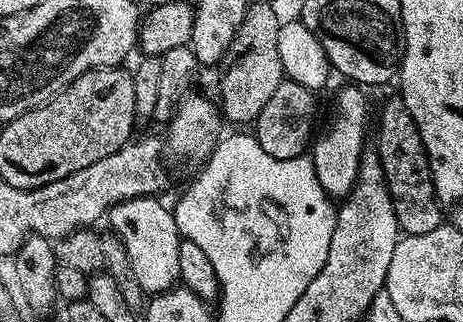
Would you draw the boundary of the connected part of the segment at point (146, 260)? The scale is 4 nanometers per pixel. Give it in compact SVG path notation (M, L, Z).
M137 196L122 200L108 213L108 221L113 235L122 240L127 248L128 259L136 281L143 293L166 292L179 283L180 274L180 237L174 221L174 213L161 204L154 196Z

